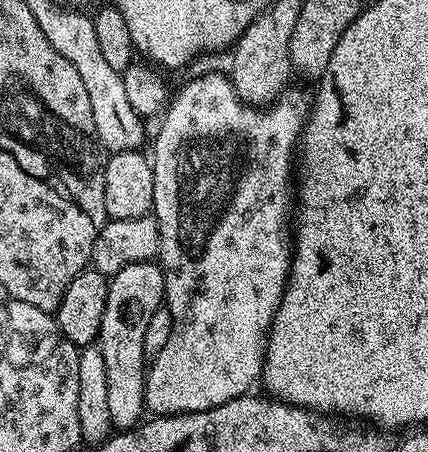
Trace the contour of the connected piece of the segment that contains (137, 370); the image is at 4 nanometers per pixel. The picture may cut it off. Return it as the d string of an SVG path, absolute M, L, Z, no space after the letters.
M146 260L130 264L110 277L105 298L105 318L101 318L97 343L101 358L105 358L109 414L116 429L134 428L144 419L149 367L149 358L145 354L145 329L153 314L157 314L164 304L163 269L158 263Z

